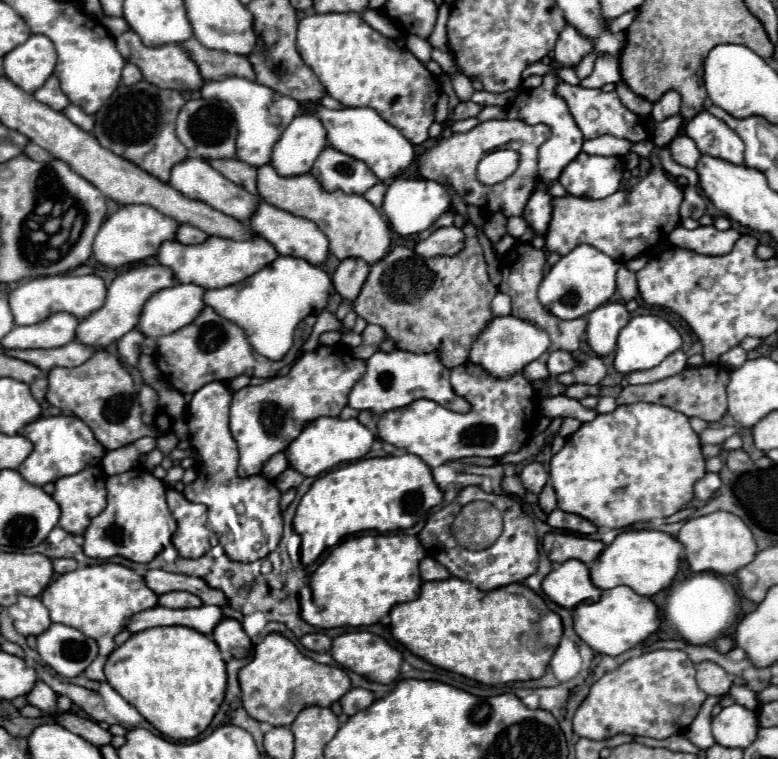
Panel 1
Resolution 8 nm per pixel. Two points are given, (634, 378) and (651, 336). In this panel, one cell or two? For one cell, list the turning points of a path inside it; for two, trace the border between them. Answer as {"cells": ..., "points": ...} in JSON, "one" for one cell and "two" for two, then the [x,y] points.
{"cells":"two","points":[[627,377],[632,372],[655,368],[670,354],[683,349]]}

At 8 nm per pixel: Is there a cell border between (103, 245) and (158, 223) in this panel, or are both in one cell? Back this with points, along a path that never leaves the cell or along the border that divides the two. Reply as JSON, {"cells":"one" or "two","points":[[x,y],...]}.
{"cells":"one","points":[[131,235]]}

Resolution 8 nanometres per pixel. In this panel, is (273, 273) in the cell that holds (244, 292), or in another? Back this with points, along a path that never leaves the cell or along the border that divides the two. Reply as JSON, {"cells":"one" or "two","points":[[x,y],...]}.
{"cells":"one","points":[[248,293]]}

